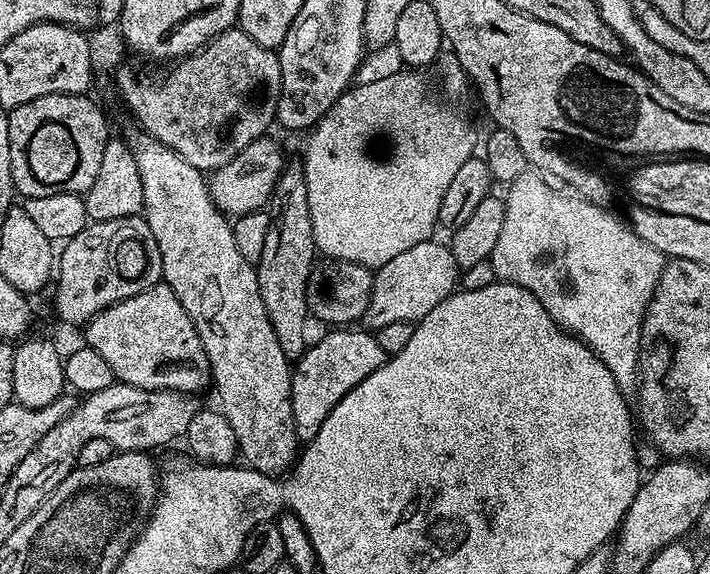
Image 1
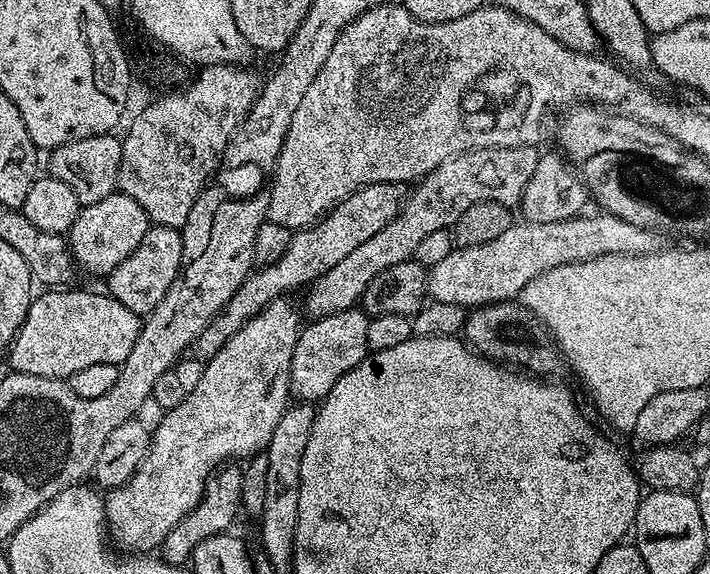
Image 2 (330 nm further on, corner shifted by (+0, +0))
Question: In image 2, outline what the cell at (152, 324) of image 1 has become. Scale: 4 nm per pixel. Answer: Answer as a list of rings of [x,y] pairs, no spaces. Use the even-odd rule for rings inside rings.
[[[44,290],[44,293],[37,295],[32,301],[30,310],[26,314],[26,318],[22,322],[22,326],[18,330],[18,334],[12,339],[12,347],[8,349],[6,357],[7,366],[13,372],[21,372],[22,374],[34,374],[42,378],[50,378],[51,380],[64,380],[67,377],[78,374],[78,370],[84,369],[85,366],[94,366],[94,362],[110,362],[111,364],[121,365],[124,359],[130,354],[130,350],[134,350],[134,342],[138,342],[138,334],[140,333],[141,317],[135,316],[130,310],[126,310],[126,306],[122,306],[122,302],[118,302],[113,298],[100,292],[64,292],[68,290]]]

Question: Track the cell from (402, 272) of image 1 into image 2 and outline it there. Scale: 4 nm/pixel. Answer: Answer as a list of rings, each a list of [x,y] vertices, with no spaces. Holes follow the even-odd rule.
[[[581,214],[562,222],[513,222],[510,230],[504,231],[494,242],[482,242],[482,246],[469,248],[453,247],[442,262],[428,269],[428,294],[438,302],[454,302],[465,310],[475,310],[485,304],[501,304],[503,300],[515,301],[528,283],[559,264],[573,264],[579,260],[593,260],[606,254],[630,254],[641,256],[657,247],[653,233],[642,226],[630,225],[621,217],[609,214],[588,216]]]

